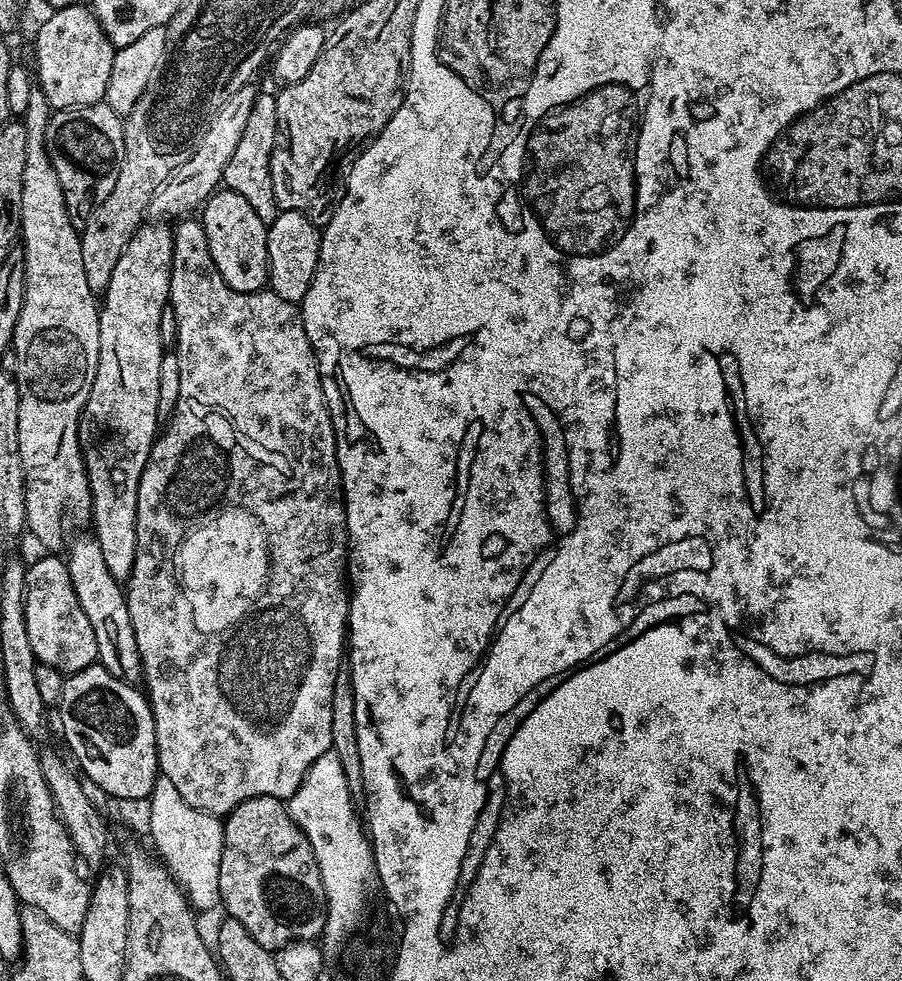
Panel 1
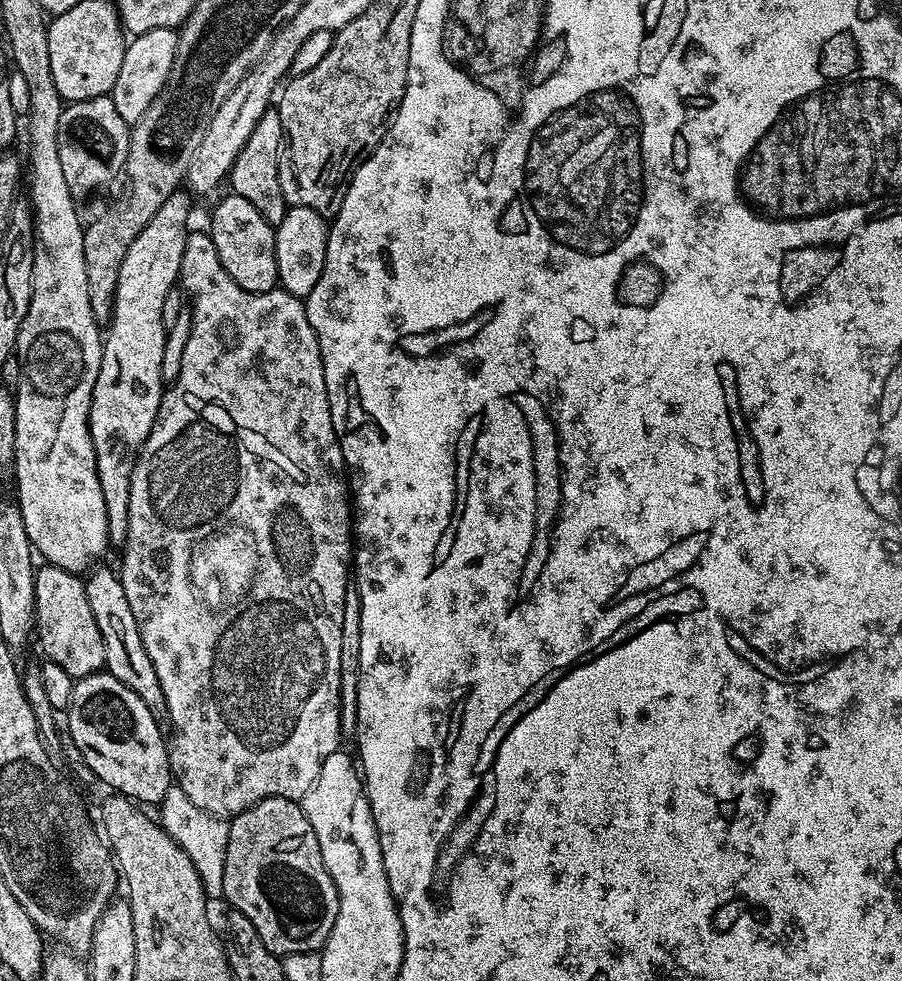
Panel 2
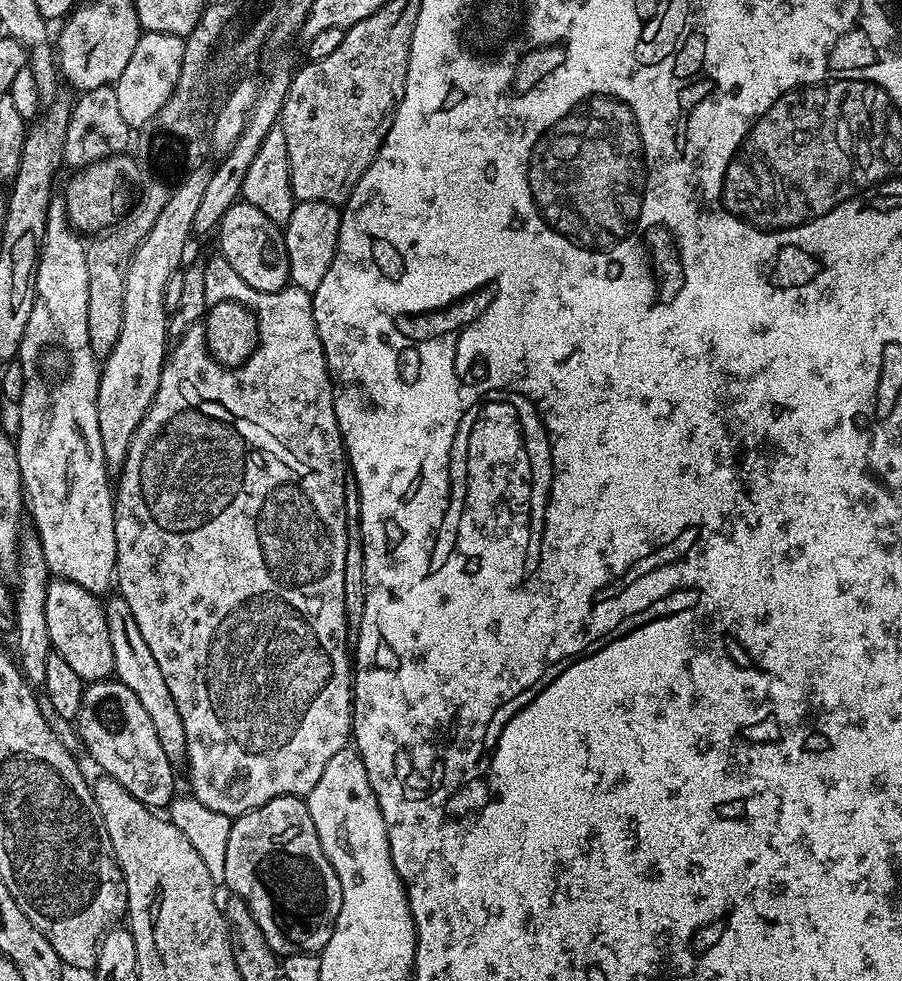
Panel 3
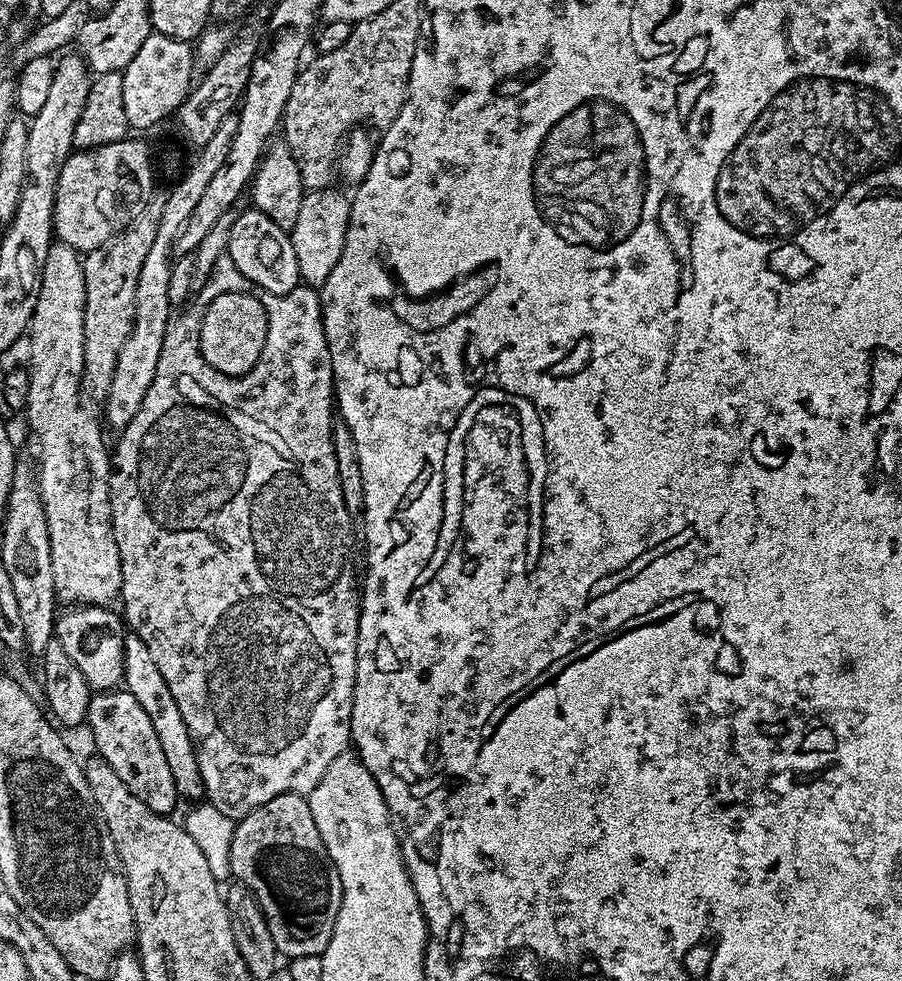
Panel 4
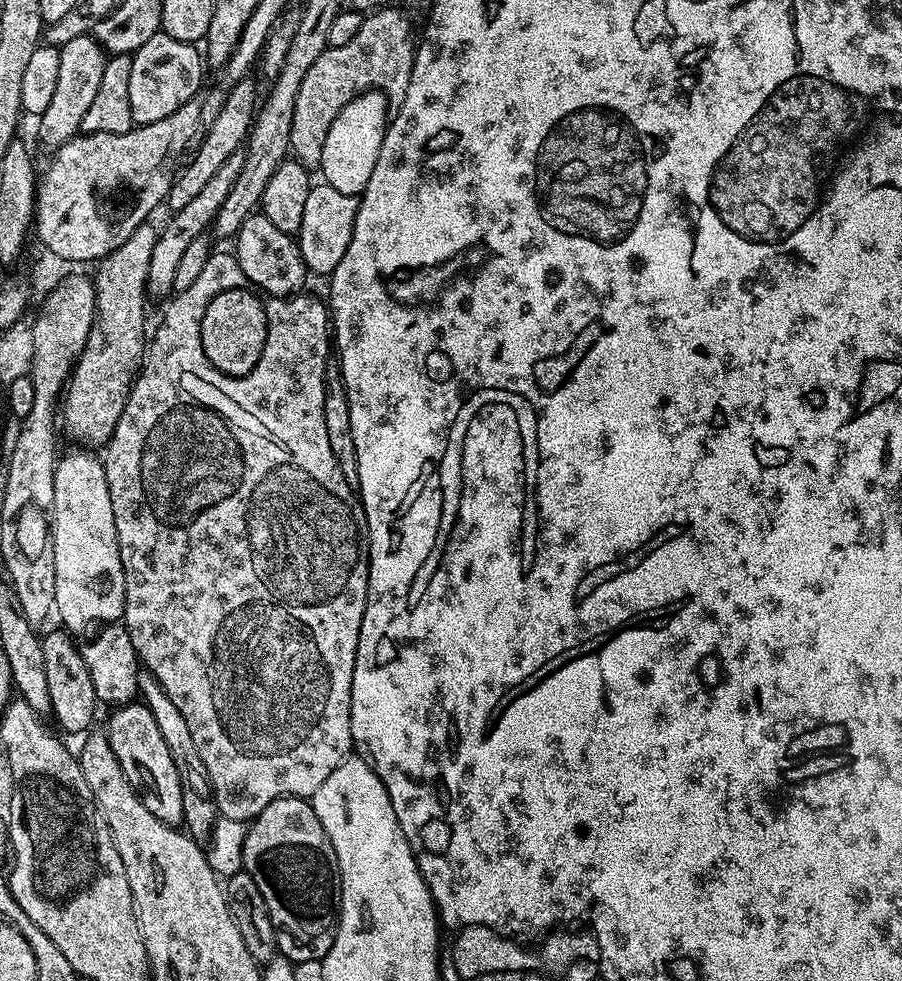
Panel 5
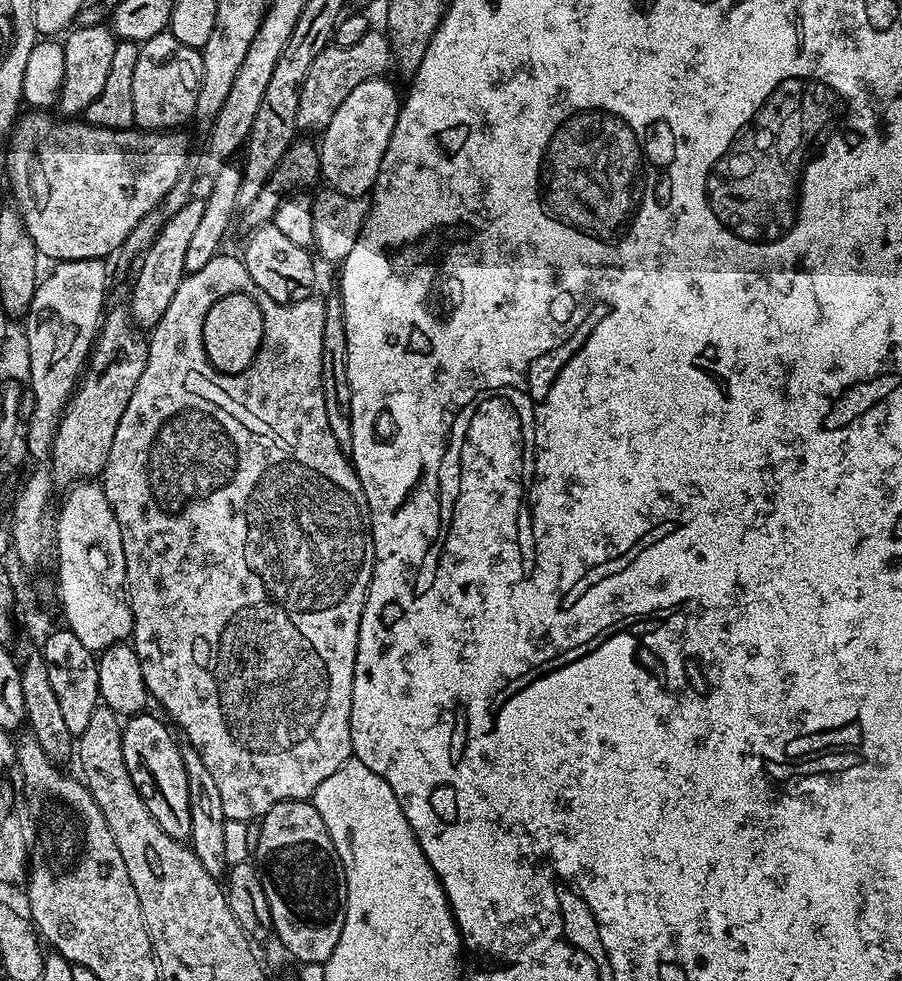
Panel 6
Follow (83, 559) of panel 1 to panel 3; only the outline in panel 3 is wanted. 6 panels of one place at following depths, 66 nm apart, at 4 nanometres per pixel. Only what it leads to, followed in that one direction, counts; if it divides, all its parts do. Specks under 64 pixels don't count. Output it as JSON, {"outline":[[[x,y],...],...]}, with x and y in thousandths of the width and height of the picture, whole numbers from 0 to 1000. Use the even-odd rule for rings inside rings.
{"outline":[[[132,606],[121,607],[119,611],[113,617],[118,626],[118,638],[122,642],[122,659],[126,659],[127,692],[140,699],[140,703],[146,704],[149,712],[153,712],[157,719],[157,724],[162,724],[175,748],[175,757],[187,777],[193,781],[203,780],[206,775],[206,744],[202,741],[197,720],[193,720],[193,710],[184,699],[184,691],[180,691],[180,683],[175,683],[175,675],[171,675],[171,667],[166,667],[166,659],[162,659],[162,650],[157,650],[157,642],[153,642],[153,634],[149,634],[144,618],[140,618]]]}

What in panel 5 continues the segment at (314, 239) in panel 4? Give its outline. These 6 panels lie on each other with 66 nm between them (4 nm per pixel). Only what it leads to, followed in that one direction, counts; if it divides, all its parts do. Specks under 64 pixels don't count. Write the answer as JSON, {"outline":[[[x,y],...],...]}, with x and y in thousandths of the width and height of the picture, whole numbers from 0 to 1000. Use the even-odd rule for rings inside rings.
{"outline":[[[360,186],[347,187],[344,198],[339,198],[338,217],[335,218],[335,230],[330,238],[333,258],[343,278],[351,277],[359,283],[367,282],[375,267],[379,267],[379,259],[384,259],[384,251],[388,251],[398,209],[396,201],[379,198]]]}

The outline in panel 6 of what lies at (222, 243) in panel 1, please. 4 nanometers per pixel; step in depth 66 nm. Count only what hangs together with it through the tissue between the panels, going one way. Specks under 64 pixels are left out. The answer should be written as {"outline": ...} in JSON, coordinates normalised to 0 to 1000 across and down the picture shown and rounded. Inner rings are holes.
{"outline":[[[300,226],[280,232],[274,238],[275,250],[268,256],[268,264],[273,275],[277,275],[277,283],[304,304],[309,310],[325,310],[331,306],[343,305],[347,301],[346,293],[350,290],[350,273],[346,270],[347,258],[335,251],[326,251],[322,243],[316,243],[313,234],[308,234]]]}

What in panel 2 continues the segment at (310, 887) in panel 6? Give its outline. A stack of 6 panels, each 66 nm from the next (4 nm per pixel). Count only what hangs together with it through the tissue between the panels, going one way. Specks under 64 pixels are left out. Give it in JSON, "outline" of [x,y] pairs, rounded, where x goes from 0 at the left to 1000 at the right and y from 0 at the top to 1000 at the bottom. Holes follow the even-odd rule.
{"outline":[[[312,811],[288,815],[280,824],[256,833],[246,907],[247,916],[277,936],[282,948],[286,948],[286,956],[295,960],[295,968],[309,976],[331,970],[354,971],[366,956],[366,948],[370,948],[370,936],[375,936],[375,907],[370,895],[366,895],[366,887],[361,887],[361,879],[357,879],[348,842],[344,842],[344,834],[339,834],[329,817]]]}

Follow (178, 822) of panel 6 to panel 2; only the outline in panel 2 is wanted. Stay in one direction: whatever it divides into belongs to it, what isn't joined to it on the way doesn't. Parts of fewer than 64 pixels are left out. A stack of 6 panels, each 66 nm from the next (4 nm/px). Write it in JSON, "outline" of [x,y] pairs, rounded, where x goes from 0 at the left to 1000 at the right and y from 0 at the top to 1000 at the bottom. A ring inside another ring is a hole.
{"outline":[[[119,683],[90,689],[81,696],[73,729],[74,753],[78,758],[80,753],[94,781],[113,798],[121,799],[125,808],[141,811],[156,821],[177,820],[186,803],[193,799],[186,780],[184,750],[177,747],[178,739],[171,728],[162,724],[157,712],[153,712],[149,703],[135,699],[135,695]]]}

